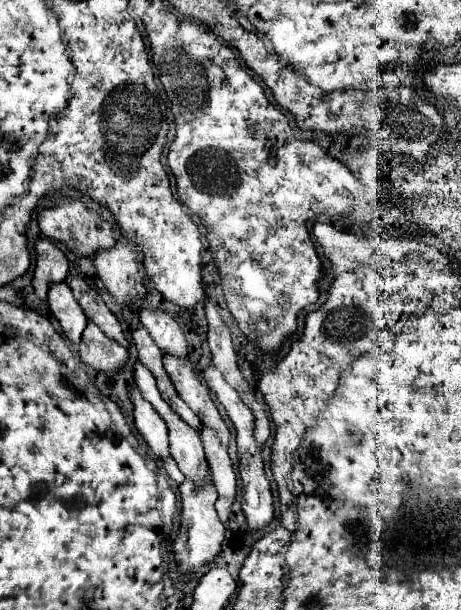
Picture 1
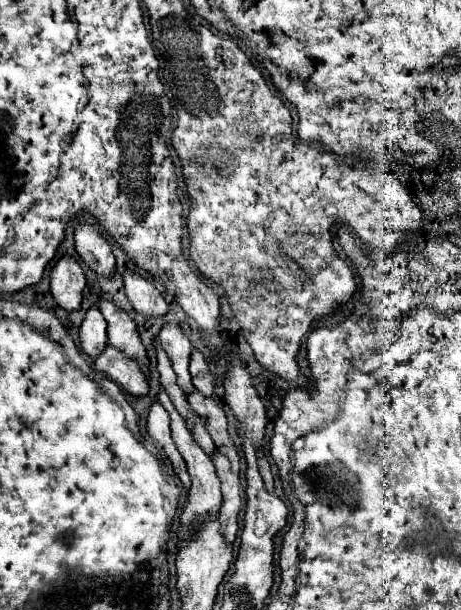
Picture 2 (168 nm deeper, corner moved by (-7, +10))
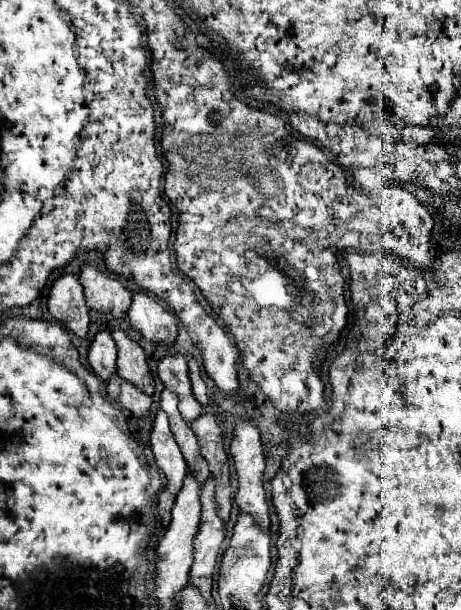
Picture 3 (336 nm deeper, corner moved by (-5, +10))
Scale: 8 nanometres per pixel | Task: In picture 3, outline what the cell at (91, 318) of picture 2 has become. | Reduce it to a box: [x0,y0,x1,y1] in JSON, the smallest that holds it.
[87,330,117,382]

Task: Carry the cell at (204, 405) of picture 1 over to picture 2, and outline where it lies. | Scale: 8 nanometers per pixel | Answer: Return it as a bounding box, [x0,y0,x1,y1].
[187,390,239,472]

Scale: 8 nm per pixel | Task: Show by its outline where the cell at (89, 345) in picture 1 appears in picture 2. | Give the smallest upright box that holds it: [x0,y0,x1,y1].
[95,344,149,396]

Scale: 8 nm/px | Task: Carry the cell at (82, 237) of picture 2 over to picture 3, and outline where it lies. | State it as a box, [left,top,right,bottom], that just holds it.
[77,262,131,320]

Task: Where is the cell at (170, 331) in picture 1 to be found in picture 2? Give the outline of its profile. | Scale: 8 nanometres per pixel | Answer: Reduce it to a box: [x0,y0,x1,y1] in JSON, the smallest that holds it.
[159,324,193,394]

